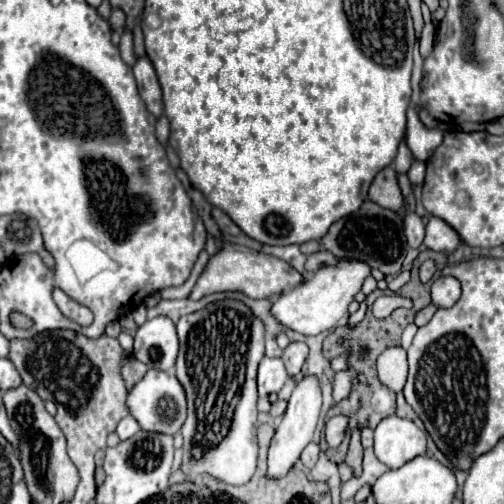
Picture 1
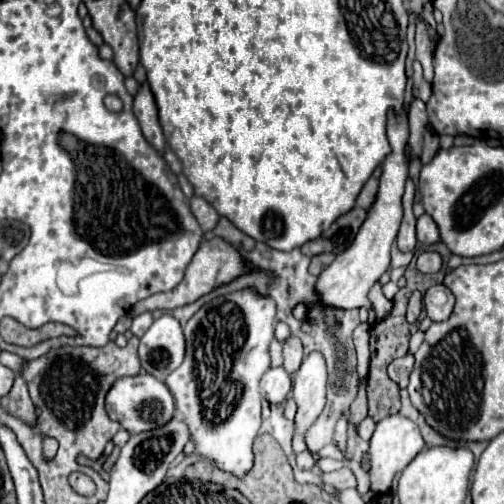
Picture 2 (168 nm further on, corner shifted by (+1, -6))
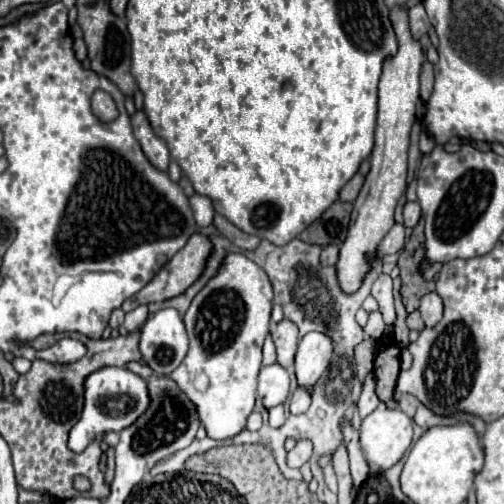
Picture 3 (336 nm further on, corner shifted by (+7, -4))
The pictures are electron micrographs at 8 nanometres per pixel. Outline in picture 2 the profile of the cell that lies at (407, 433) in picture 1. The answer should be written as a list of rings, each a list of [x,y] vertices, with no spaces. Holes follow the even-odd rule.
[[[399,414],[387,416],[381,422],[377,422],[377,428],[373,432],[371,438],[371,450],[369,450],[369,460],[371,460],[371,490],[377,494],[385,494],[391,488],[391,480],[395,474],[399,474],[421,450],[423,450],[423,438],[421,432],[417,428],[415,422],[411,422],[409,418],[403,418]]]

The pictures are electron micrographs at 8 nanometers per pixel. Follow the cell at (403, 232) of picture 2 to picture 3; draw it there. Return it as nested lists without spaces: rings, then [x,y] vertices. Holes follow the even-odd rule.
[[[395,224],[387,236],[381,240],[381,244],[377,246],[375,250],[375,256],[373,260],[381,260],[383,256],[387,254],[397,254],[403,250],[403,244],[405,244],[405,226],[403,224]]]

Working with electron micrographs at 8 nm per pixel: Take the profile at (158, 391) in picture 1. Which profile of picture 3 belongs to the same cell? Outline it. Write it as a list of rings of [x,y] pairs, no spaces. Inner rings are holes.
[[[105,366],[99,368],[97,372],[91,372],[85,378],[85,402],[83,402],[83,412],[77,424],[69,432],[69,442],[67,446],[73,452],[83,452],[91,440],[95,440],[97,434],[107,434],[107,432],[119,432],[127,426],[131,426],[149,406],[149,394],[147,394],[147,382],[129,372],[127,368],[119,366]]]

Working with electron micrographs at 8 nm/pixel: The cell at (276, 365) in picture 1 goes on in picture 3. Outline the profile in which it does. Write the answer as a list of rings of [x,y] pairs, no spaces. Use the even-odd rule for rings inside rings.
[[[271,364],[271,366],[261,368],[257,394],[259,394],[259,398],[267,410],[283,404],[287,400],[289,386],[291,386],[291,378],[283,366]]]

